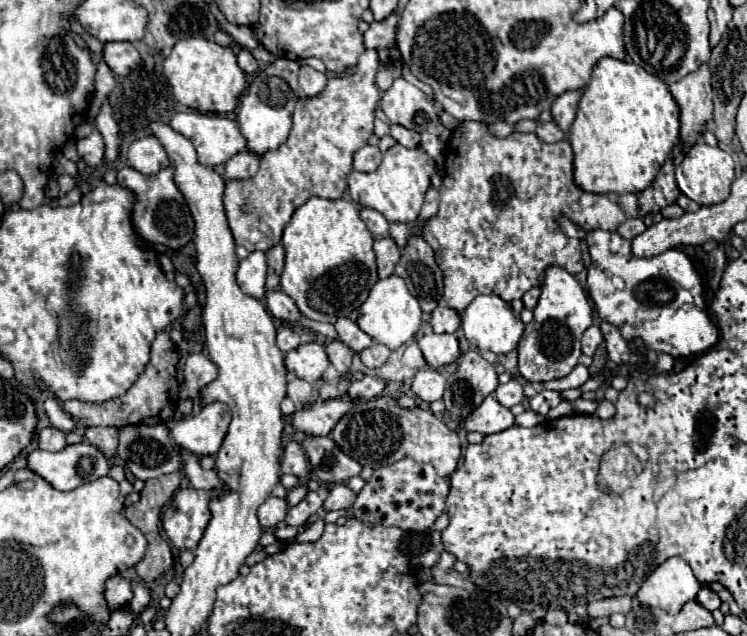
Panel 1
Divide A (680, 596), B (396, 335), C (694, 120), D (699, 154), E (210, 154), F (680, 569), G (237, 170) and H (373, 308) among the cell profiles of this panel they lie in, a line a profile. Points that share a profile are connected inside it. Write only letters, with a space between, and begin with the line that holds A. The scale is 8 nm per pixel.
A F
B H
C
D
E
G

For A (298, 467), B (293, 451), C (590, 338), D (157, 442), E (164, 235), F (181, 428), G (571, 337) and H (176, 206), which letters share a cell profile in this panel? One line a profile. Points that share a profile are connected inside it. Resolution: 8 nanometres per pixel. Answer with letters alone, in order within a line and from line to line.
A B
C
D
E H
F
G

